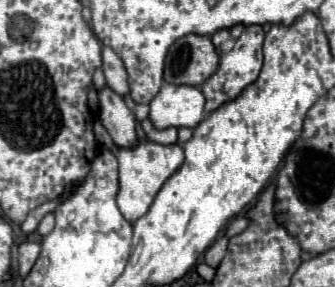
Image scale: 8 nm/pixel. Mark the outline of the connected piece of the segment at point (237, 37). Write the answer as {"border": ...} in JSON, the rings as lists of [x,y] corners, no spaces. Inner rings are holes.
{"border":[[[237,24],[231,28],[223,28],[211,36],[221,62],[219,62],[217,72],[201,86],[201,92],[207,100],[205,102],[207,114],[211,114],[219,106],[223,106],[227,100],[231,100],[231,96],[227,92],[243,92],[243,88],[247,88],[249,84],[253,84],[257,80],[261,66],[263,66],[263,52],[261,52],[263,50],[263,38],[265,38],[265,32],[257,24],[251,24],[251,26]]]}

